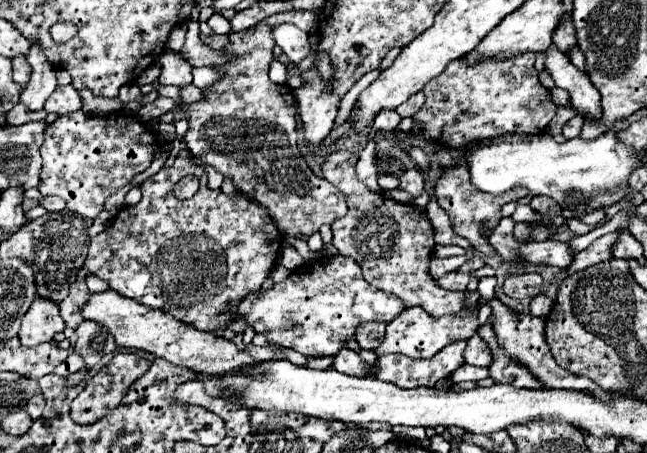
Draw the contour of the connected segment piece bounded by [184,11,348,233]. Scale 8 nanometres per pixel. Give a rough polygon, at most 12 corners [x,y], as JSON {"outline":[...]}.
{"outline":[[274,13],[228,35],[184,143],[280,233],[344,217],[298,153],[294,91],[268,79]]}

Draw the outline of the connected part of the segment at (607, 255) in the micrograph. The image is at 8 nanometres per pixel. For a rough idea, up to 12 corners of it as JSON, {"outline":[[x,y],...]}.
{"outline":[[618,233],[602,235],[574,257],[566,275],[612,259]]}

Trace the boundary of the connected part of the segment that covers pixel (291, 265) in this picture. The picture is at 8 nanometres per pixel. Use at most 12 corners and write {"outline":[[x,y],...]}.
{"outline":[[292,247],[282,249],[278,263],[286,269],[298,269],[304,261]]}

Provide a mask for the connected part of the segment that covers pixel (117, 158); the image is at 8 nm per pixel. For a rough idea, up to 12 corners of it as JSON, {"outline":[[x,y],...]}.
{"outline":[[132,113],[62,115],[38,189],[82,217],[150,167]]}

